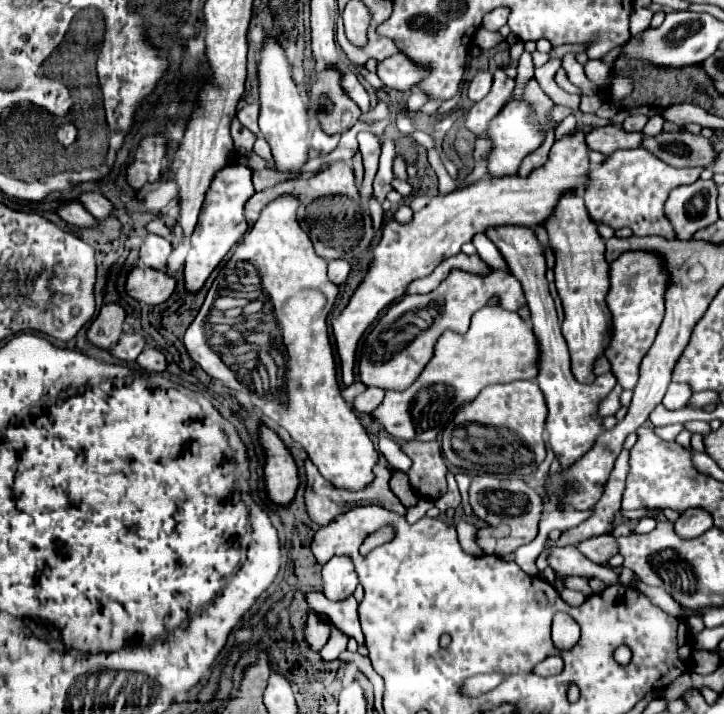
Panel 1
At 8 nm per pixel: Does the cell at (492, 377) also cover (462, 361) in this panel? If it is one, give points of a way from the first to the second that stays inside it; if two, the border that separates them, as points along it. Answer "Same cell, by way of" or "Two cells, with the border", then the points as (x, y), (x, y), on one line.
Same cell, by way of (477, 377)

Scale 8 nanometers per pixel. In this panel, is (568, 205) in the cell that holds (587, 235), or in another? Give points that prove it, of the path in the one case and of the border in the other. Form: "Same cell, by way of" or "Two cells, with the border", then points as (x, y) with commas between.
Same cell, by way of (583, 220)

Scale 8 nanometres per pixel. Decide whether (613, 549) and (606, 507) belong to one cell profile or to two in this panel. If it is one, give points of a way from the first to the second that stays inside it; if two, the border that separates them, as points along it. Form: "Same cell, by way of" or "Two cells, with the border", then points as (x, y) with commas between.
Two cells, with the border (577, 547), (578, 545), (582, 544), (581, 542), (589, 540), (591, 538), (612, 534)

